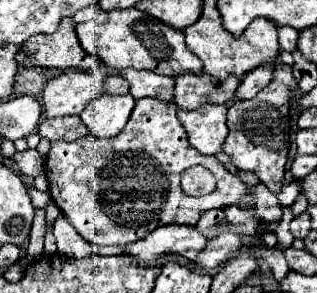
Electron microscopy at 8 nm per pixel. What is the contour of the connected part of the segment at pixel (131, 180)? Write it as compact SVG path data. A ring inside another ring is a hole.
M141 98L137 100L127 126L119 136L101 140L97 136L83 136L77 142L53 142L45 158L47 180L53 202L59 206L61 214L69 224L95 246L113 246L113 244L131 244L163 224L197 224L199 214L209 208L227 208L229 204L239 204L241 196L250 192L250 188L237 174L225 170L225 166L215 156L203 156L191 148L185 128L177 120L175 104L163 104L161 100ZM201 164L209 168L217 178L217 188L205 198L191 198L183 194L179 180L185 168Z

